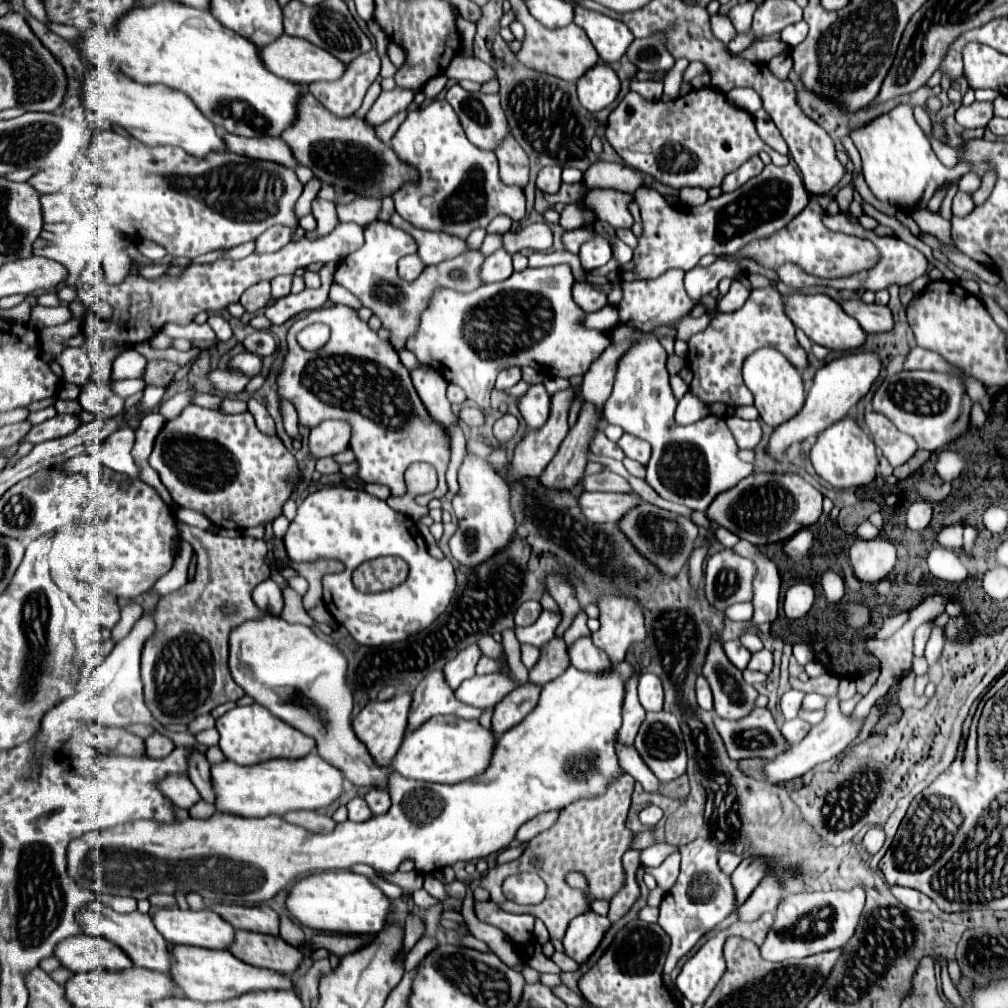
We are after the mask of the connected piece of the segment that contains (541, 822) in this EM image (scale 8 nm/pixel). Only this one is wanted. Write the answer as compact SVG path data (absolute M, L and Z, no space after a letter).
M559 810L543 812L543 814L539 814L539 816L531 818L529 822L525 822L525 824L519 828L519 832L517 832L515 840L517 840L517 842L521 842L521 844L523 844L523 842L529 842L531 838L535 838L537 834L541 834L543 830L551 828L551 826L555 824L555 818L559 818Z

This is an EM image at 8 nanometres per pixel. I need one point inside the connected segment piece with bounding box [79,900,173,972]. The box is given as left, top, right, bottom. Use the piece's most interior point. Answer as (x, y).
(134, 933)

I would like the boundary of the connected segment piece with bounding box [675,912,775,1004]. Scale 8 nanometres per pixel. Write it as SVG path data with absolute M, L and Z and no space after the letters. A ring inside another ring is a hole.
M769 912L767 918L763 918L763 922L761 922L761 918L759 918L757 922L751 922L751 924L735 922L733 926L729 926L729 928L717 932L713 938L709 938L709 940L683 964L683 968L681 968L681 972L679 972L677 980L675 980L677 988L681 990L681 994L683 994L687 1000L691 1000L693 1004L704 1004L715 986L717 986L717 982L719 982L723 974L725 974L725 970L727 970L725 958L723 958L723 944L725 944L725 940L727 940L729 936L739 936L739 938L751 940L751 942L755 942L757 946L761 946L761 944L765 942L765 938L767 938L767 930L771 928L771 922L773 922L773 920L775 920L775 914ZM753 932L759 932L759 934L757 934L757 940L753 940Z

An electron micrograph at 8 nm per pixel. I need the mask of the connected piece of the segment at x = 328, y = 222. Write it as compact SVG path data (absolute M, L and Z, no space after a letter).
M317 198L313 202L313 216L317 218L317 230L311 234L311 240L323 238L323 234L329 234L339 224L335 204L329 202L329 200L319 200Z

